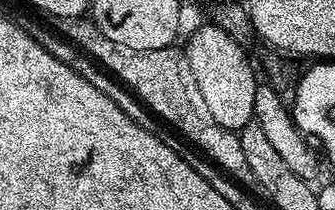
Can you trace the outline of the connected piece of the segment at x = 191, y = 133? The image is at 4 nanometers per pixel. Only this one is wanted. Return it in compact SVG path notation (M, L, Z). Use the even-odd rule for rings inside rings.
M88 17L62 18L59 30L78 50L89 55L110 75L116 76L162 123L176 130L186 142L197 147L210 162L221 167L234 182L249 188L254 185L251 168L243 156L243 144L234 131L215 124L215 116L207 112L207 100L195 84L195 72L187 60L184 49L176 45L154 50L136 50L126 48L124 44L115 44L108 36L103 36L99 28Z

